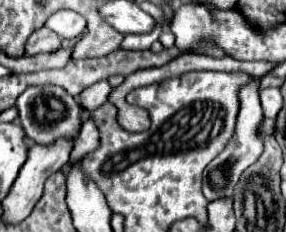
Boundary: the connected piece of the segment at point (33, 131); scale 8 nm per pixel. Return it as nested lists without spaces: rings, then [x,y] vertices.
[[[38,86],[26,90],[18,102],[16,108],[20,112],[20,124],[26,130],[26,136],[34,140],[36,144],[48,144],[54,142],[54,138],[60,136],[76,136],[80,130],[80,108],[74,96],[66,94],[58,86]]]

